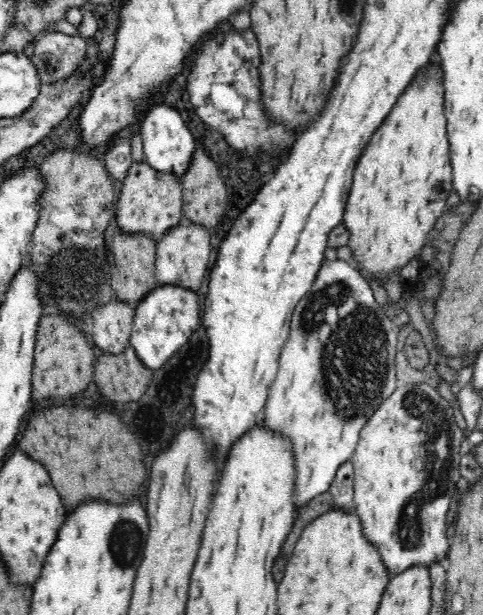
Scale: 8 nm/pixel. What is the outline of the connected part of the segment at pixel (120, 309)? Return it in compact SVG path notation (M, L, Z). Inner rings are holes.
M111 298L105 306L95 306L93 317L92 338L95 346L103 351L118 354L130 344L134 308L124 300Z

